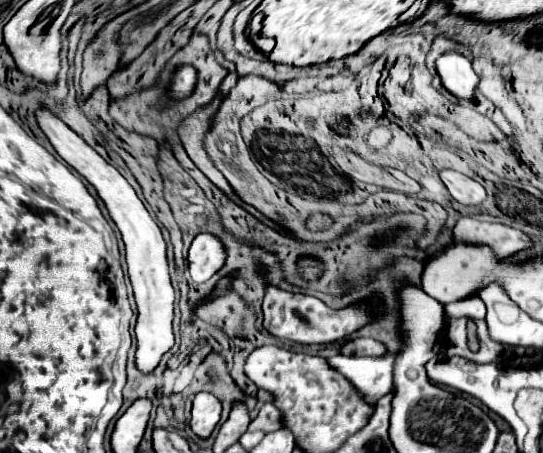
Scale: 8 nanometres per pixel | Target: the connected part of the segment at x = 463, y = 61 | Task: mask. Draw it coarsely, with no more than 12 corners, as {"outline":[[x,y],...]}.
{"outline":[[458,51],[436,61],[444,87],[474,101],[480,77]]}

